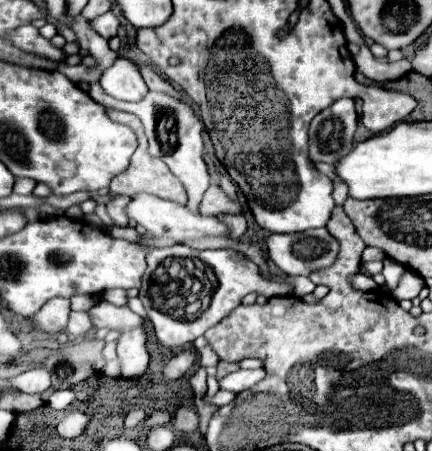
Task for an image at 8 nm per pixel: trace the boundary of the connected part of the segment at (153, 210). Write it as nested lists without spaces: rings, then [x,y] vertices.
[[[150,194],[134,196],[128,206],[128,218],[146,228],[152,236],[166,236],[172,240],[198,240],[204,236],[228,236],[228,226],[220,222],[216,216],[204,216],[200,212],[190,212],[186,206],[176,204],[172,200],[162,200]]]

